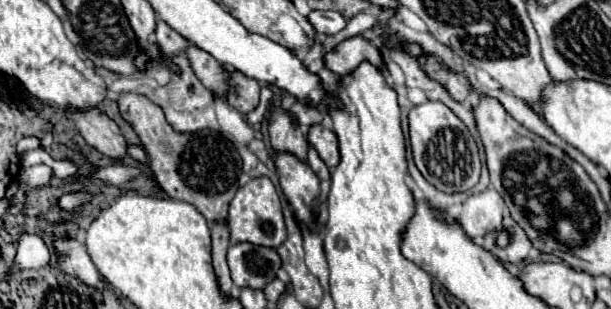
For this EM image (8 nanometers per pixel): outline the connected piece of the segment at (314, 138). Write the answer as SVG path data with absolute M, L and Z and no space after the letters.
M311 125L309 133L307 133L307 141L309 145L315 147L315 151L319 153L319 157L323 159L323 163L333 169L339 163L339 145L335 139L335 133L327 127L319 125Z

